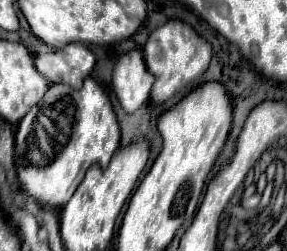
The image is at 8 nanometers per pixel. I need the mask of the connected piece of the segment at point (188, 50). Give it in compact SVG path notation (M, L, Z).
M171 20L159 26L155 32L151 32L143 50L147 70L155 76L155 84L151 90L153 106L161 106L165 100L173 98L179 90L195 82L209 68L211 62L211 44L207 44L189 24L181 20Z

